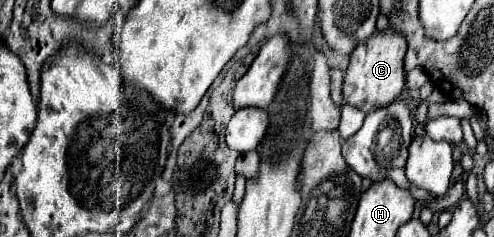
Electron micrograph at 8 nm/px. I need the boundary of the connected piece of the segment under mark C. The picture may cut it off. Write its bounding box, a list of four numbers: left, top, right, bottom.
[342,31,406,113]

